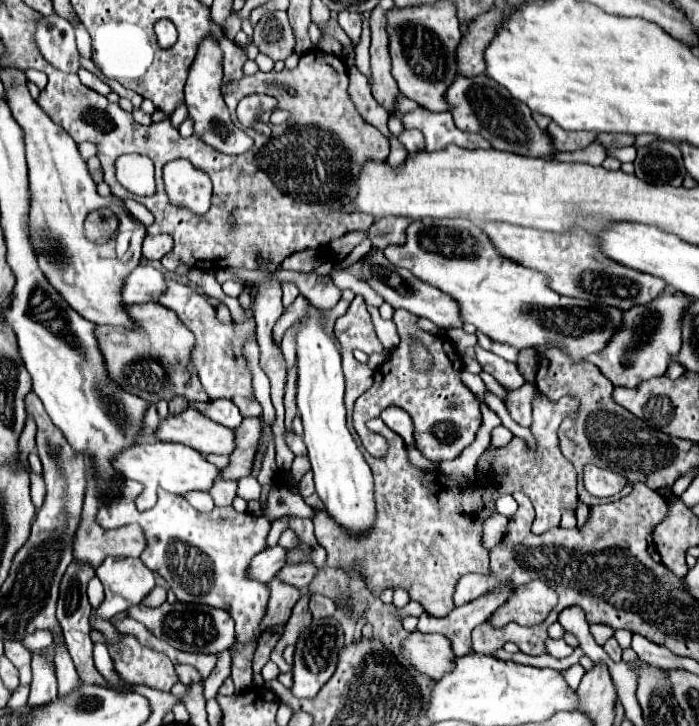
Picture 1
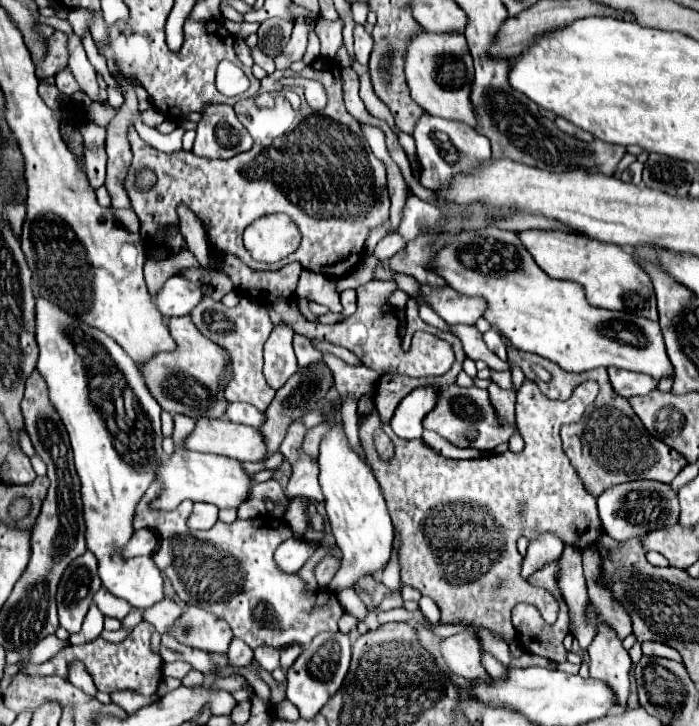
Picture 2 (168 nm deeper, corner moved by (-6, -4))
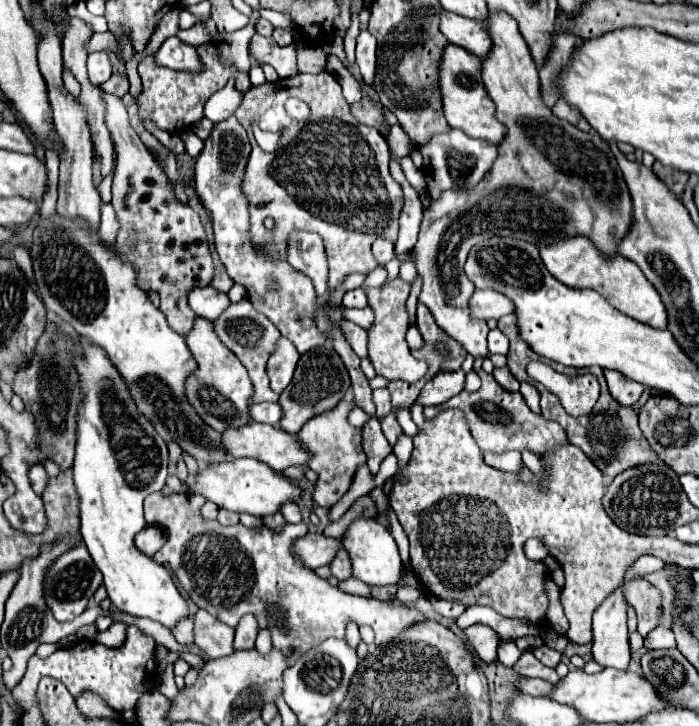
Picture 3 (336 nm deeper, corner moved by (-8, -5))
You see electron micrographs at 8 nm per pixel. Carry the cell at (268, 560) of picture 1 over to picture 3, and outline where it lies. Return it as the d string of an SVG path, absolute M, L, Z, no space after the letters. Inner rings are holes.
M306 534L292 544L292 554L310 570L326 566L340 548L338 540L326 538L322 534Z

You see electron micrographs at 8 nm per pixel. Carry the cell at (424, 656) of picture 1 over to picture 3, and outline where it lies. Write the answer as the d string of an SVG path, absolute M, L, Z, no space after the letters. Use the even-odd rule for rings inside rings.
M474 624L466 628L466 646L472 654L476 654L484 664L490 664L496 660L498 650L498 636L494 630L482 624Z

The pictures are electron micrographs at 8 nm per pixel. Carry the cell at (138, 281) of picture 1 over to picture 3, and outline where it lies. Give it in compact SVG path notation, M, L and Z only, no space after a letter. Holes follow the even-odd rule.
M212 286L194 288L188 292L188 306L194 310L196 316L206 320L216 320L228 304L230 304L228 296Z

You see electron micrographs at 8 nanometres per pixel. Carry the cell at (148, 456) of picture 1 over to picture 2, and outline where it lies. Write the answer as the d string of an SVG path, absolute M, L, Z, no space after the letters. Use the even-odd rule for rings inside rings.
M176 449L170 459L162 461L162 467L158 469L158 481L164 485L164 493L154 501L156 509L174 509L184 499L212 503L218 509L224 507L238 509L242 503L248 501L252 485L252 477L244 471L240 461L222 455L188 451L188 449L184 451Z

